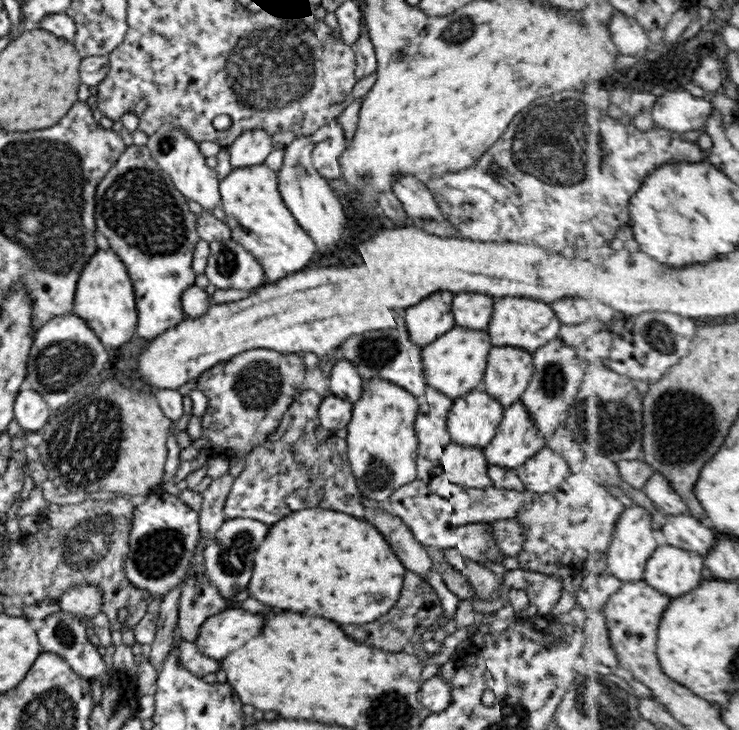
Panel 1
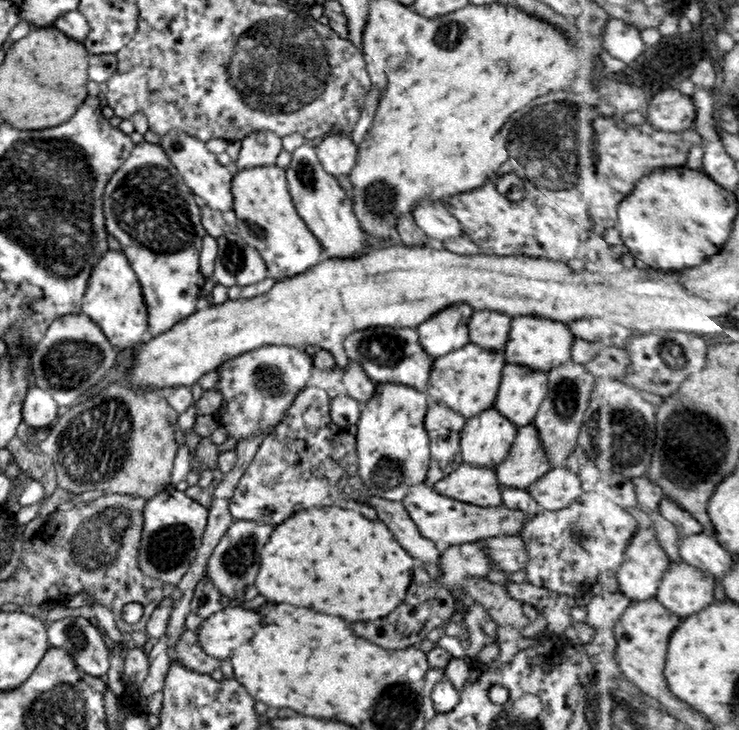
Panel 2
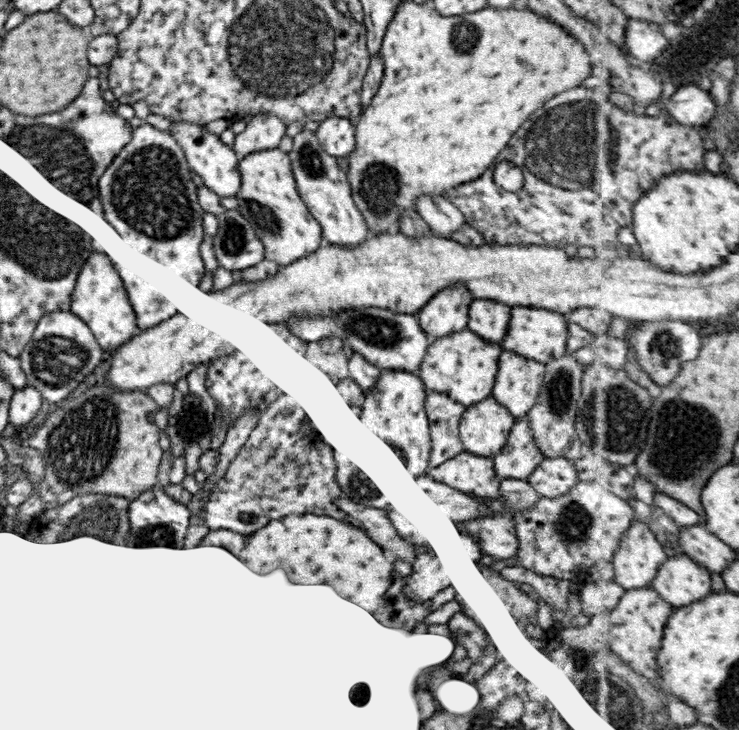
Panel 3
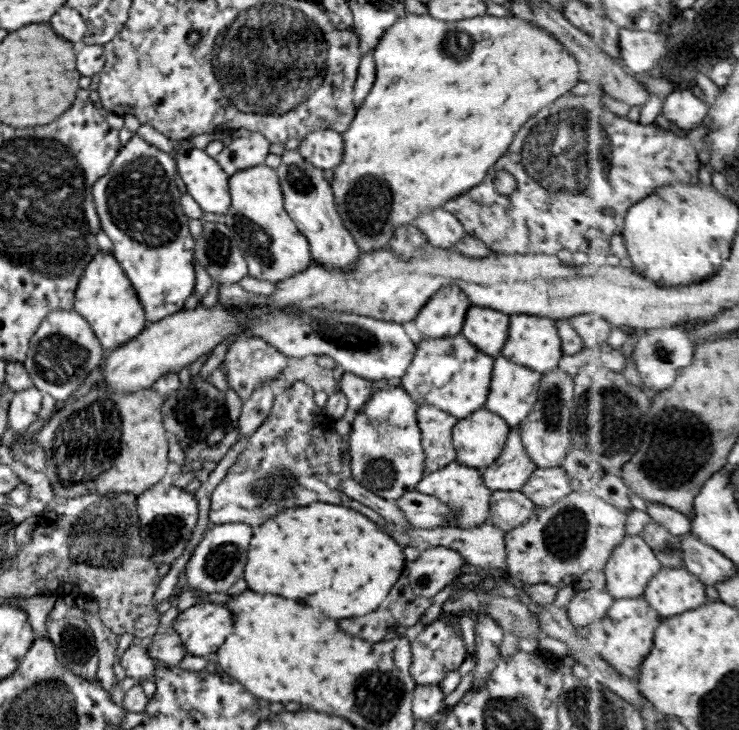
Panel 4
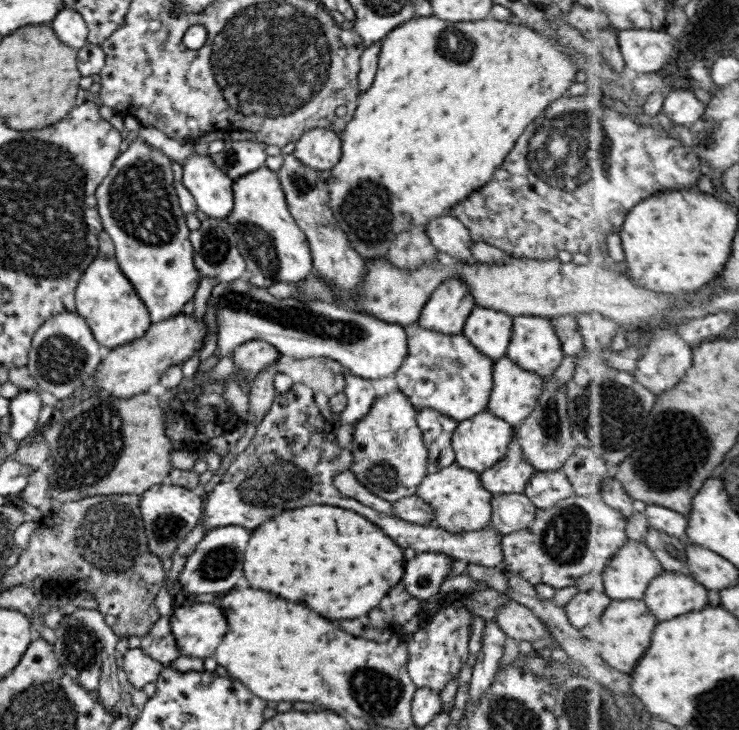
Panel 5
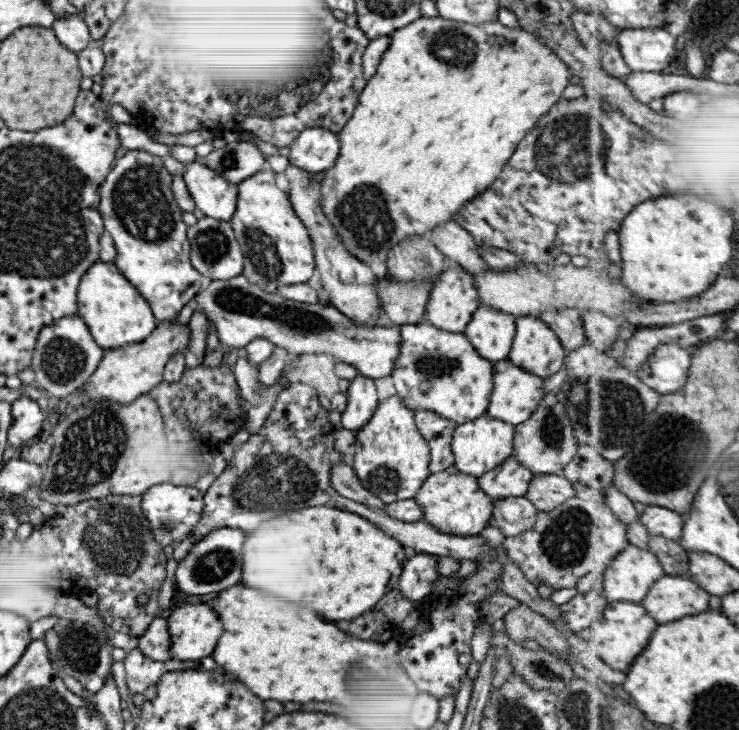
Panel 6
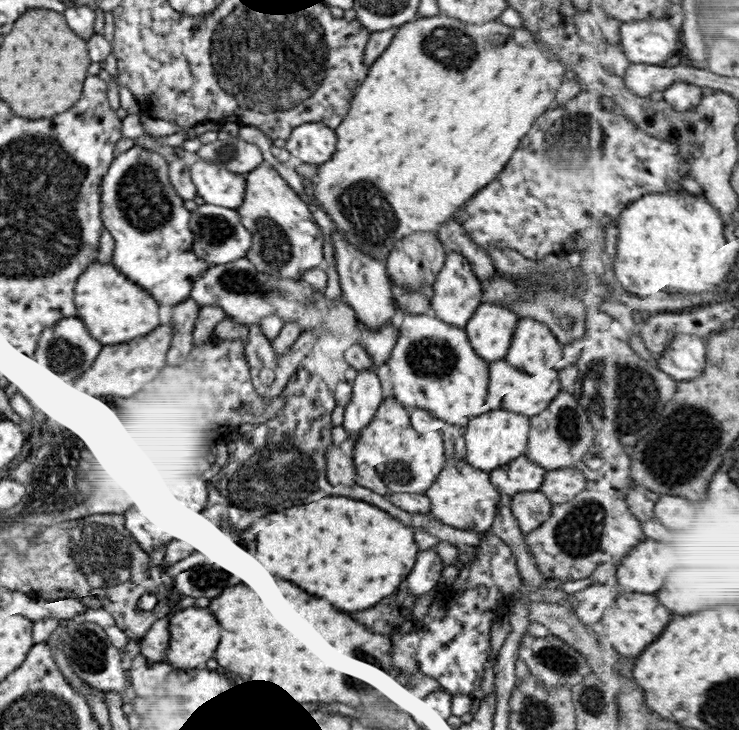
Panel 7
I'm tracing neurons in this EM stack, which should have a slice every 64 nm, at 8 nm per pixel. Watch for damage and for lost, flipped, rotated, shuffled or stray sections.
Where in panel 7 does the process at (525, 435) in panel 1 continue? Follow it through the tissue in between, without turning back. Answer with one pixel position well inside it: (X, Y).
(519, 475)

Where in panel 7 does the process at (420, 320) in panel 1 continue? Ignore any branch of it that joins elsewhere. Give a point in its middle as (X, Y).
(455, 294)

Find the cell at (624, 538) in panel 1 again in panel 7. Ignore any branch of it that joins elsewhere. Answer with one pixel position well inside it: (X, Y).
(648, 568)

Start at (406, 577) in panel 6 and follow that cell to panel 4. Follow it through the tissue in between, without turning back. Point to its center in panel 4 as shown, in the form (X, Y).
(436, 568)

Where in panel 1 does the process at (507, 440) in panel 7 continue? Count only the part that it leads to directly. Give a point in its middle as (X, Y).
(472, 419)

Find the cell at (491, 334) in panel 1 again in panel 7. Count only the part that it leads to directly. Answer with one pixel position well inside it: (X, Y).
(534, 351)

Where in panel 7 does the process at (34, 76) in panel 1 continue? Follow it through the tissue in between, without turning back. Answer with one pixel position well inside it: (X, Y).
(40, 70)

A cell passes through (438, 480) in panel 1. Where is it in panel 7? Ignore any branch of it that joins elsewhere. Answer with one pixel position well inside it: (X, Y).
(462, 498)

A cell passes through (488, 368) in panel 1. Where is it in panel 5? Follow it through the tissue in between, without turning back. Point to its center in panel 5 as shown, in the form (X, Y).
(515, 392)

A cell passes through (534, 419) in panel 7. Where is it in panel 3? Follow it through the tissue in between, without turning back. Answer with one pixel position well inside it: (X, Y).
(551, 420)

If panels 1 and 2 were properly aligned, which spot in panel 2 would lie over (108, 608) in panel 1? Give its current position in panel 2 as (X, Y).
(116, 604)

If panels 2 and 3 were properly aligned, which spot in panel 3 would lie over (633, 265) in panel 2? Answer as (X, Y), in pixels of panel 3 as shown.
(630, 252)

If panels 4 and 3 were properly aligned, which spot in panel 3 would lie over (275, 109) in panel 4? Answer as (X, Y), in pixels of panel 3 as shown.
(288, 95)

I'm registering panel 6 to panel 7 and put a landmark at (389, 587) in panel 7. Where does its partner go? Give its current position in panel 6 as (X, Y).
(375, 597)

